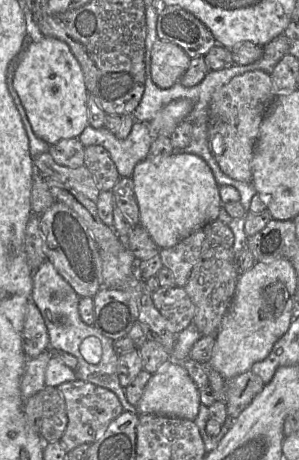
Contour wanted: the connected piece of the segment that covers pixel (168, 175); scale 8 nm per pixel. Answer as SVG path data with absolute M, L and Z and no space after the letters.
M174 152L166 157L147 157L139 162L131 179L140 211L140 225L160 248L170 248L218 219L219 186L208 164L195 154Z

